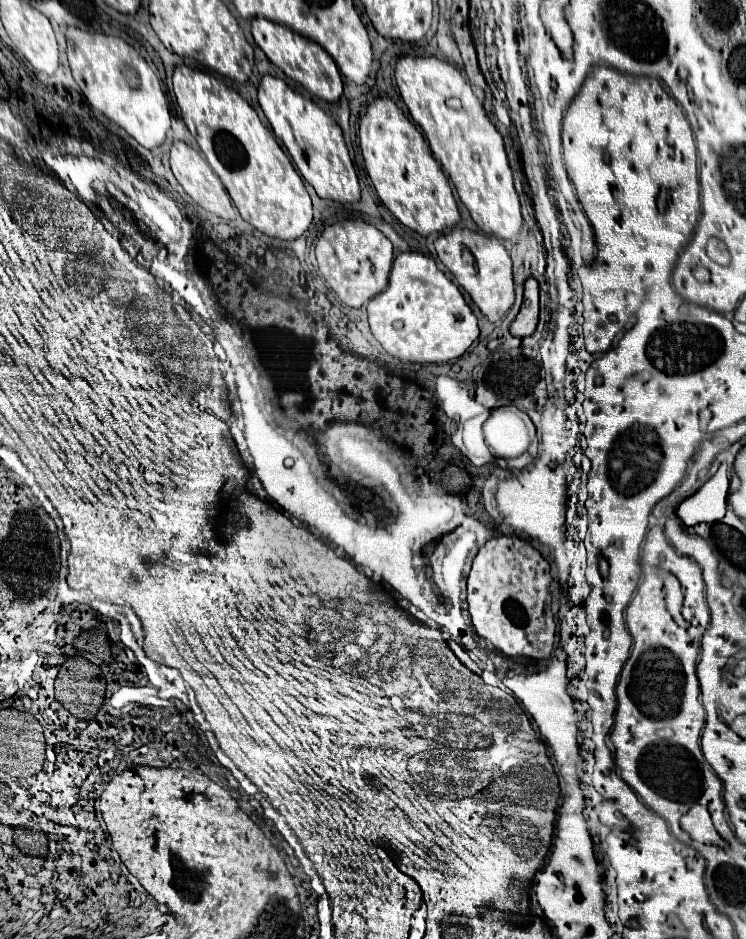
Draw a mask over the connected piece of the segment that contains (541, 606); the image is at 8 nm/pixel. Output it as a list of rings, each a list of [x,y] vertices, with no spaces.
[[[517,536],[491,538],[479,548],[479,554],[473,558],[473,568],[467,578],[467,604],[469,616],[477,634],[489,640],[505,656],[525,656],[525,658],[549,658],[555,640],[555,620],[551,612],[551,594],[549,594],[551,574],[547,560],[529,544]]]

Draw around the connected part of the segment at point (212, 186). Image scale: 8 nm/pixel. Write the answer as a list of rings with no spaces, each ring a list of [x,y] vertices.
[[[173,142],[171,148],[171,170],[183,190],[207,212],[235,220],[235,206],[229,198],[219,176],[211,170],[209,162],[185,142]]]

